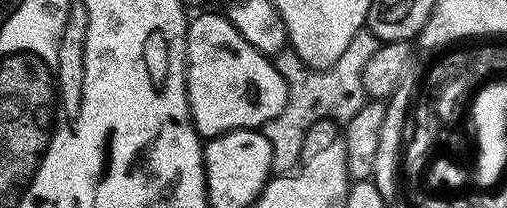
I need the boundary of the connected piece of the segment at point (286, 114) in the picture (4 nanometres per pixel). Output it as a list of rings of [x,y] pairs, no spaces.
[[[368,30],[359,31],[341,57],[324,71],[305,68],[303,62],[290,49],[284,49],[274,56],[275,68],[286,81],[288,89],[288,105],[284,108],[283,114],[276,120],[264,124],[261,129],[270,145],[271,169],[274,174],[288,174],[300,164],[304,154],[304,127],[316,115],[317,107],[325,107],[331,111],[337,110],[337,119],[341,125],[345,125],[360,112],[367,102],[365,83],[362,80],[363,73],[365,67],[370,66],[372,55],[380,46],[379,40]]]

